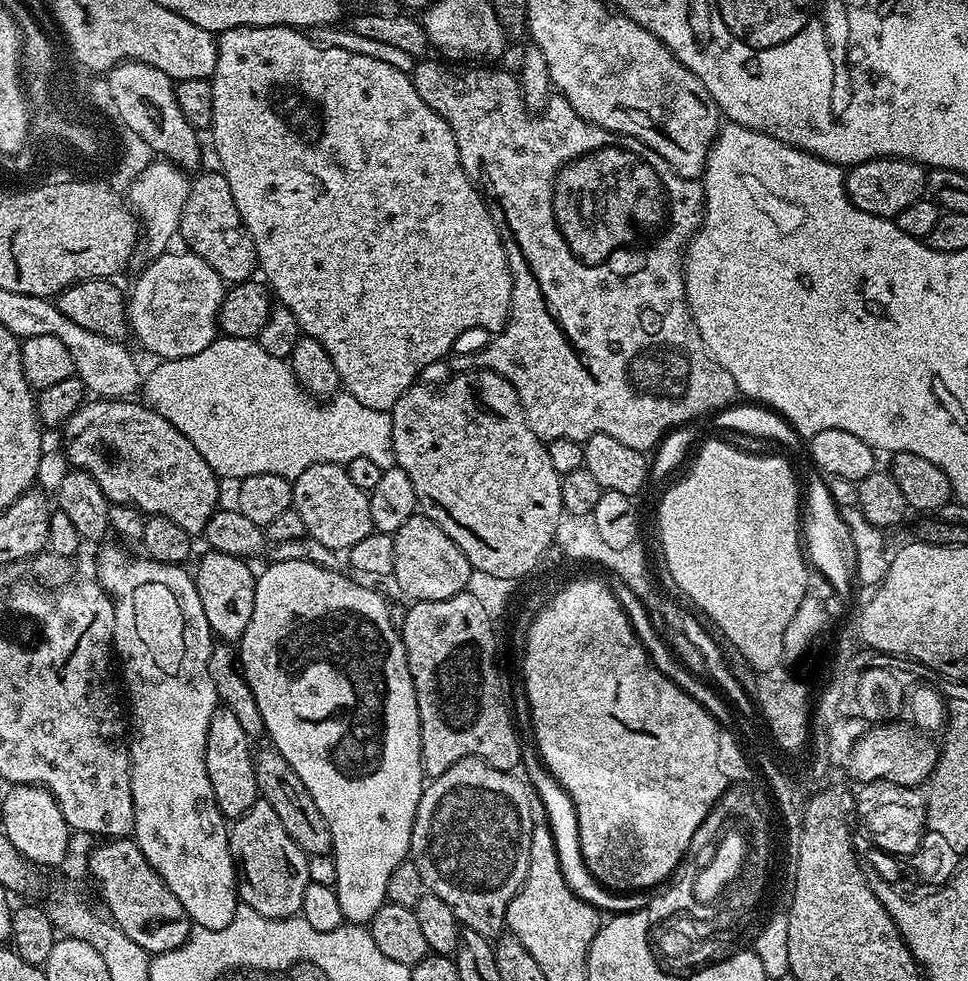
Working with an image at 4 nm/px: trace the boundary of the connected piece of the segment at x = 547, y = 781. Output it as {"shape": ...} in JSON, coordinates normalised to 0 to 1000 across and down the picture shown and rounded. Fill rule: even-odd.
{"shape":[[[558,785],[558,788],[548,795],[548,799],[552,804],[552,811],[557,823],[559,820],[563,830],[566,831],[564,839],[566,845],[570,847],[570,853],[576,866],[576,879],[581,883],[581,891],[585,895],[589,907],[593,907],[593,911],[597,911],[597,915],[610,919],[625,931],[653,930],[653,922],[657,922],[657,917],[652,917],[649,911],[637,911],[633,906],[625,905],[618,899],[618,895],[614,895],[614,891],[605,883],[597,854],[597,830],[593,826],[593,818],[589,813],[589,809],[585,809],[583,802],[564,785]]]}

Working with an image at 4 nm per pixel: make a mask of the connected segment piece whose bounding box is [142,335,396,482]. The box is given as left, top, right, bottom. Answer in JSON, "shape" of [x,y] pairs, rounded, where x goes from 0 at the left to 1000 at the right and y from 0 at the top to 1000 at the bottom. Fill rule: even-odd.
{"shape":[[[228,341],[221,349],[217,349],[217,353],[213,353],[213,357],[205,357],[205,361],[196,361],[196,365],[165,367],[162,372],[162,375],[154,383],[152,380],[148,384],[148,411],[152,415],[158,416],[163,422],[167,422],[167,426],[171,426],[171,430],[176,430],[176,434],[180,434],[185,440],[192,442],[192,446],[196,446],[196,451],[200,451],[200,459],[205,459],[205,463],[209,463],[209,467],[213,467],[213,471],[221,478],[224,486],[230,487],[232,490],[236,488],[247,491],[258,483],[287,483],[305,487],[308,483],[312,483],[312,479],[320,479],[320,475],[325,473],[341,471],[358,475],[366,467],[382,467],[382,471],[388,472],[392,477],[396,478],[409,476],[409,464],[405,450],[405,425],[402,421],[395,418],[382,418],[382,414],[374,414],[374,410],[370,410],[370,406],[366,406],[357,399],[352,399],[332,410],[314,399],[314,394],[302,380],[302,373],[298,367],[288,367],[275,361],[275,357],[271,357],[271,353],[264,347]]]}

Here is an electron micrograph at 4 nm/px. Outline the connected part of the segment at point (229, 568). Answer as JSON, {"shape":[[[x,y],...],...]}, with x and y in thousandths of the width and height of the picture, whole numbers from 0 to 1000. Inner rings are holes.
{"shape":[[[218,561],[212,564],[202,575],[202,583],[200,579],[200,590],[205,610],[209,610],[209,622],[213,626],[213,634],[220,649],[231,654],[246,654],[254,638],[258,638],[258,626],[262,626],[265,584],[260,583],[255,570]]]}

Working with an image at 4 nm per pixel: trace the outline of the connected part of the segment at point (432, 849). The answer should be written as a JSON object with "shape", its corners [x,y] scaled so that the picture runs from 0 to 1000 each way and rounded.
{"shape":[[[482,771],[439,802],[428,834],[424,876],[432,883],[439,906],[457,915],[478,945],[494,948],[494,952],[505,956],[515,955],[522,949],[523,928],[548,883],[552,815],[546,800],[542,796],[541,799],[529,787],[521,787],[493,771]]]}

